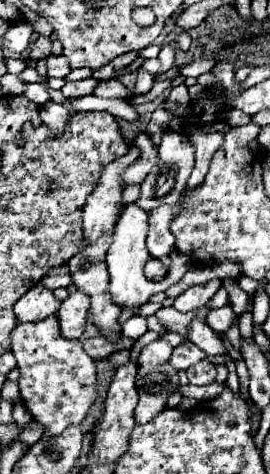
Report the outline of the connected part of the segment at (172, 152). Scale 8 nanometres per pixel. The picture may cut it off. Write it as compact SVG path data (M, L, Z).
M173 130L165 132L163 142L159 146L159 160L147 174L145 182L141 184L141 196L137 200L137 206L143 208L145 212L151 212L155 206L177 202L177 198L181 196L185 182L193 170L193 164L195 164L195 148L191 146L191 142L187 142L187 138L183 138L183 134L179 134L179 132L173 132Z

